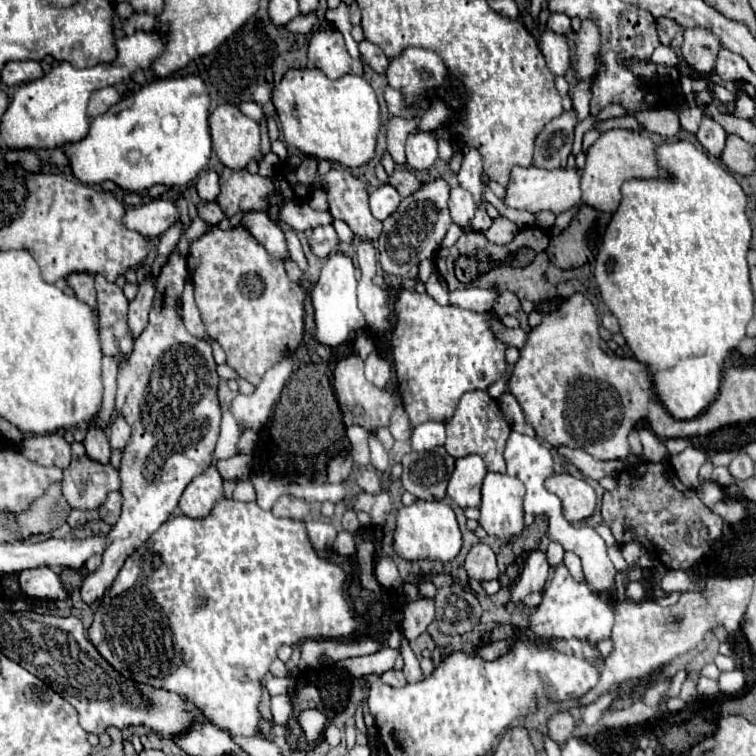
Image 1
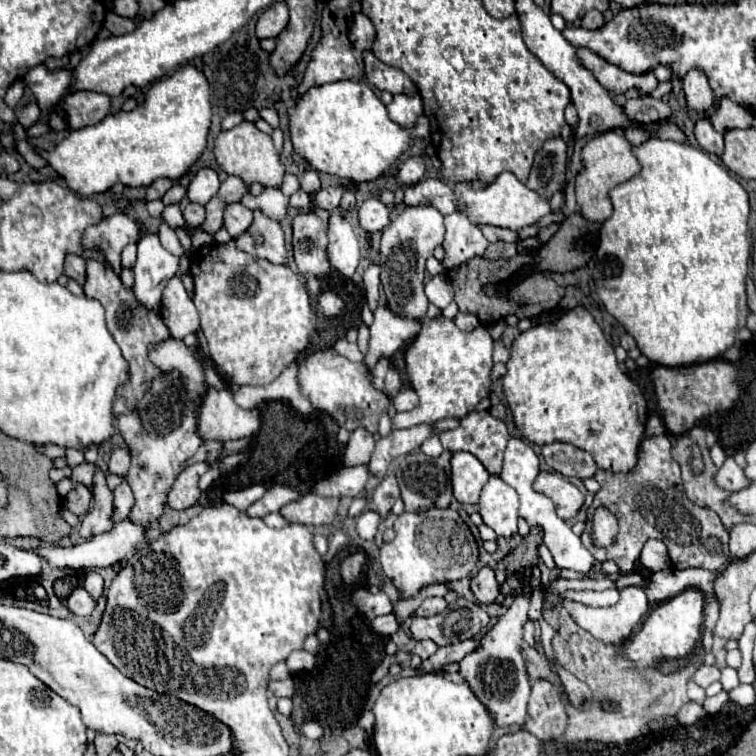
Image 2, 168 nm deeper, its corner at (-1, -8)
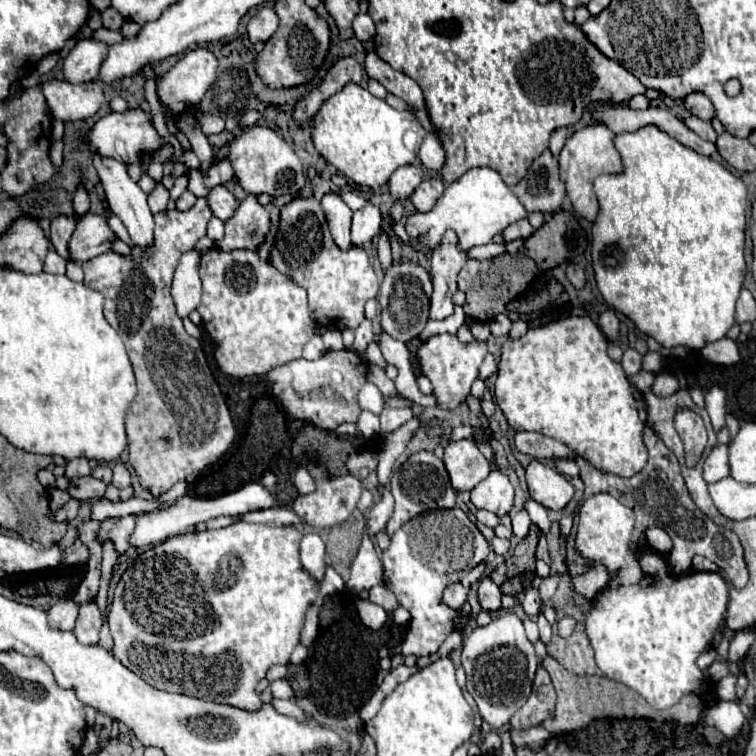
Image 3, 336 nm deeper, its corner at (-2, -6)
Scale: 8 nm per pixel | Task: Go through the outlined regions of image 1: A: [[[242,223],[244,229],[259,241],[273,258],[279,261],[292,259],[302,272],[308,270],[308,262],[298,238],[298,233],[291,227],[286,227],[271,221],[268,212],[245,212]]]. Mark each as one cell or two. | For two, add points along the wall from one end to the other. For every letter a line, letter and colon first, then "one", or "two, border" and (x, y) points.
A: two, border (283, 226), (281, 228), (286, 237), (290, 258)

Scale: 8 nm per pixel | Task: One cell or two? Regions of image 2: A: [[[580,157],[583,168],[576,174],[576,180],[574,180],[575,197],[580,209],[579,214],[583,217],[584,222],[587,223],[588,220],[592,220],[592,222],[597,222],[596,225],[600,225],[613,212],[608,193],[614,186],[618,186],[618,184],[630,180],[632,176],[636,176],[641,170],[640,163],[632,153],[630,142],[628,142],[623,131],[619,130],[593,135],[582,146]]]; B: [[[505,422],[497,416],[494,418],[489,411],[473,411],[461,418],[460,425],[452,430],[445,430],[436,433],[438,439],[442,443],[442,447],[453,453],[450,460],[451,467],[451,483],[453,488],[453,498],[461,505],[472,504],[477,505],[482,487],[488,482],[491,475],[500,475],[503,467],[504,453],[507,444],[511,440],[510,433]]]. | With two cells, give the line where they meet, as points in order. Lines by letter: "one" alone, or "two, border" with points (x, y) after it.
A: one
B: two, border (453, 453), (461, 450), (469, 451), (491, 474)

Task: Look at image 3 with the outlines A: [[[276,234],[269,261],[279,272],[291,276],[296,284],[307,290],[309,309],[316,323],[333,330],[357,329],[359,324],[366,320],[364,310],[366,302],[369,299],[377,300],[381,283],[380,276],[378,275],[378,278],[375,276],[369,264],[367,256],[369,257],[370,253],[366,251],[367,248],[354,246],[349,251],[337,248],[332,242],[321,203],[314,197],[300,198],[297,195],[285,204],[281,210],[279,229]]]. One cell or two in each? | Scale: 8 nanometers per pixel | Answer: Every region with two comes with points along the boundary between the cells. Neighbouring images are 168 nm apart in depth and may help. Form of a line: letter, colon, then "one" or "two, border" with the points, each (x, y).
A: one

